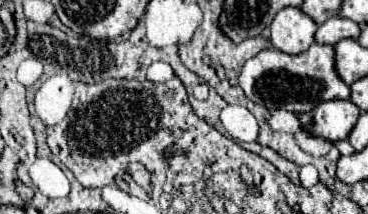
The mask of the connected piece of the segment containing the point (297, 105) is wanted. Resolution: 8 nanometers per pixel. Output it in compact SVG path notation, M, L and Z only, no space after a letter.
M313 44L307 52L297 56L283 54L275 48L261 50L255 58L245 62L239 74L239 86L243 88L245 96L255 104L261 104L269 110L281 108L295 114L313 110L319 102L325 100L351 96L351 88L339 78L339 74L335 74L335 48L329 44Z

